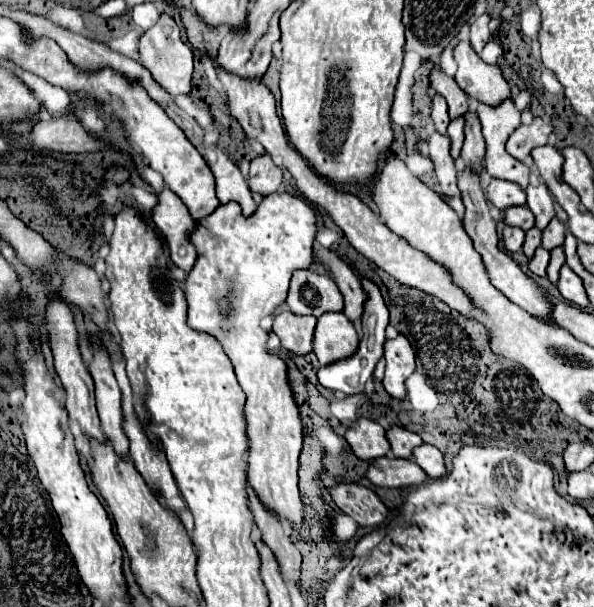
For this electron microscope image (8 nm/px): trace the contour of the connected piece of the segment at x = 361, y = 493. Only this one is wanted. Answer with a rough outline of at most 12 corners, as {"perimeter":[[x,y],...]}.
{"perimeter":[[340,483],[332,501],[362,527],[387,517],[386,505],[364,485]]}

